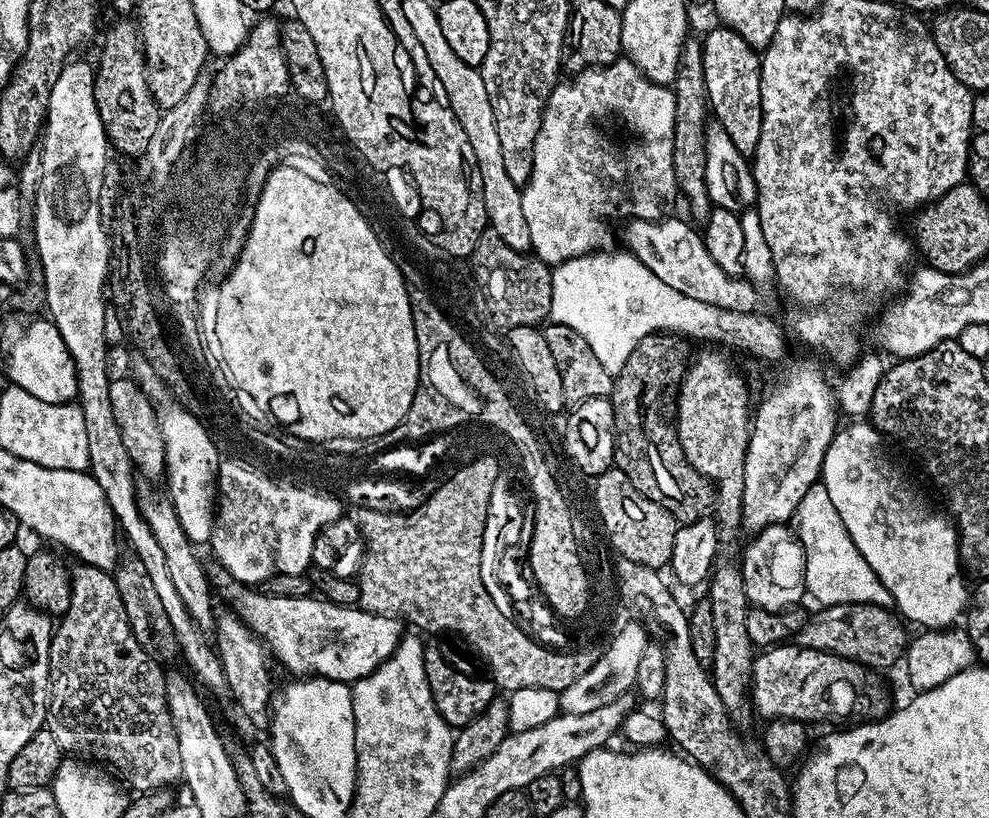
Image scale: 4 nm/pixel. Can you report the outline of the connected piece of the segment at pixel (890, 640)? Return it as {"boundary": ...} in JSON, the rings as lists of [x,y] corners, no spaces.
{"boundary":[[[871,603],[826,606],[818,610],[796,634],[799,647],[818,649],[836,656],[857,660],[864,667],[883,672],[903,659],[909,644],[905,625],[887,608]]]}

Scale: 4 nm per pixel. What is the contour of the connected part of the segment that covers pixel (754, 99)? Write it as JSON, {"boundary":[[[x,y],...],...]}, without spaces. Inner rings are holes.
{"boundary":[[[716,26],[716,29],[708,37],[703,37],[702,47],[704,50],[704,77],[706,78],[711,115],[720,123],[722,130],[726,130],[730,142],[734,142],[734,147],[743,156],[755,157],[758,138],[762,134],[761,53],[757,49],[751,48],[737,32],[723,26]]]}

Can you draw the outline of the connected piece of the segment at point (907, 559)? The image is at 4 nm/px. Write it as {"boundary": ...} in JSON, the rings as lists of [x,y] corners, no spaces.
{"boundary":[[[849,424],[849,428],[841,427],[830,442],[820,471],[842,526],[846,526],[854,546],[858,546],[858,554],[870,562],[870,570],[890,590],[895,611],[905,621],[913,620],[924,630],[959,625],[969,607],[970,592],[964,589],[966,572],[960,563],[955,523],[947,515],[939,516],[904,477],[903,470],[884,449],[885,437],[873,424]]]}

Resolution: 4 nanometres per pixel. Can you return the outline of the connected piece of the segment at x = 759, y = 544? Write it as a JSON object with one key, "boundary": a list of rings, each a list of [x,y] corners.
{"boundary":[[[775,524],[763,528],[751,537],[752,545],[744,552],[744,589],[752,608],[764,608],[768,612],[783,613],[792,608],[800,599],[805,599],[804,571],[806,554],[791,527]]]}

